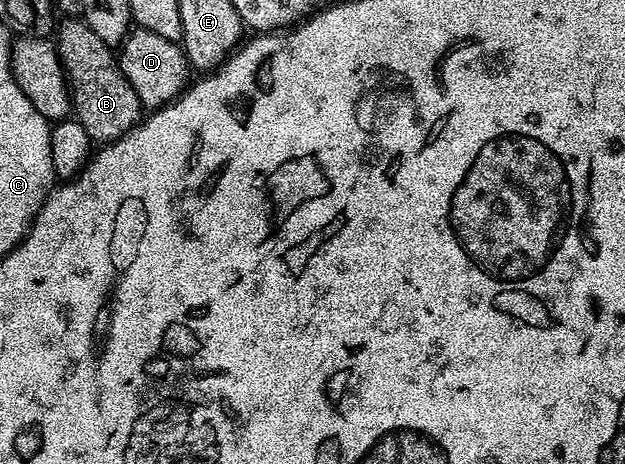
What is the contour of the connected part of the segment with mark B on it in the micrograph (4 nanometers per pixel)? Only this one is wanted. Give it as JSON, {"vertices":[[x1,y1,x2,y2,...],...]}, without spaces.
{"vertices":[[76,16,64,20,61,26,59,23,54,34,54,45,60,63,64,65,66,71,66,81,72,96,71,113,76,121,82,124,86,136,90,136,93,143,107,144,116,142,126,132,133,130,137,122,141,121,142,107,134,88,130,88,130,80,126,80,126,76,122,72,113,47,108,46,102,40,98,40,98,36,94,36,94,32,90,32,87,24]]}

